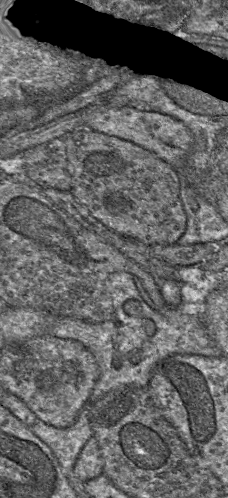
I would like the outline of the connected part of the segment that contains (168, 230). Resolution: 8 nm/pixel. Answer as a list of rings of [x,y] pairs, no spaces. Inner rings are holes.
[[[85,125],[68,132],[60,140],[70,165],[72,186],[69,191],[94,218],[120,235],[147,246],[177,243],[186,229],[187,219],[179,197],[179,174],[170,164],[131,141]]]

